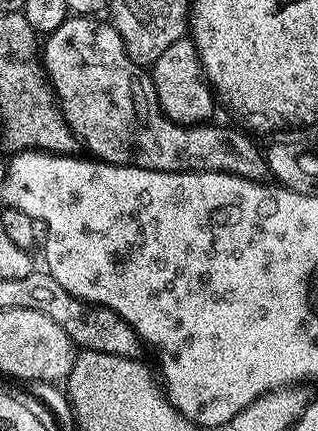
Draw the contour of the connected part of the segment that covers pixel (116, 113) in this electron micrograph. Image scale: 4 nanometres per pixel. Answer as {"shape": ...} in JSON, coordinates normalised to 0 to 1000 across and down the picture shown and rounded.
{"shape":[[[220,37],[132,97],[132,162],[173,220],[176,241],[230,323],[248,336],[255,329],[292,369],[362,385],[418,385],[484,399],[686,399],[761,408],[802,422],[846,411],[821,341],[805,341],[764,299],[726,302],[717,292],[670,288],[582,288],[525,274],[497,241],[497,213],[478,193],[475,169],[409,139],[396,102],[384,102],[384,84],[371,84],[371,74],[336,49],[314,49],[327,46],[289,37]]]}

